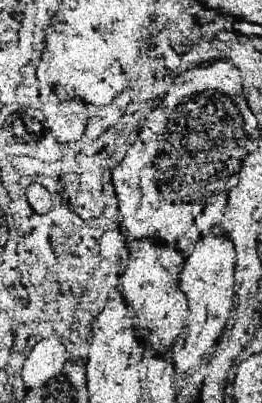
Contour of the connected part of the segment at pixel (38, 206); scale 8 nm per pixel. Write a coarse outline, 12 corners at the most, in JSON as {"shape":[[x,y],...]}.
{"shape":[[39,184],[27,188],[27,202],[33,212],[47,214],[49,200]]}

